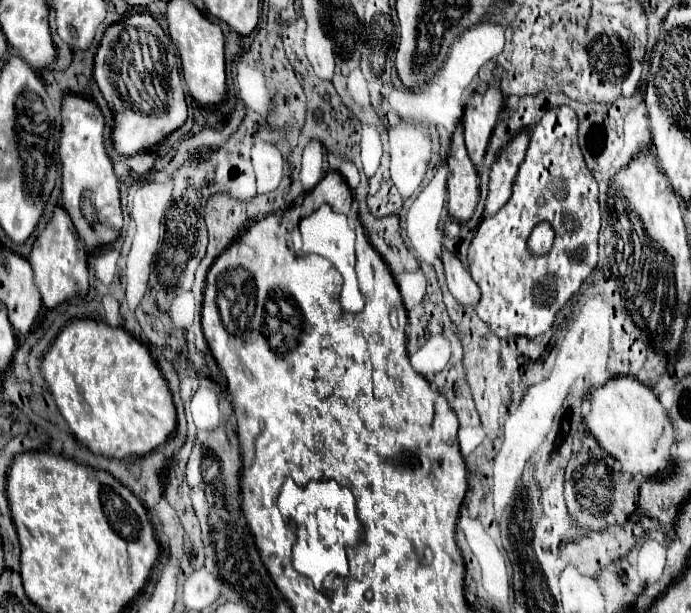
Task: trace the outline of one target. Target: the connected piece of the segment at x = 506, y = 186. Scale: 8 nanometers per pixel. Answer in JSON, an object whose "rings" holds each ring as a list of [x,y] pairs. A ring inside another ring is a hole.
{"rings":[[[519,132],[497,156],[495,164],[491,166],[491,178],[489,178],[489,196],[485,202],[485,212],[483,218],[495,216],[499,208],[509,200],[511,196],[511,184],[517,176],[519,164],[523,162],[525,150],[529,144],[529,134]]]}

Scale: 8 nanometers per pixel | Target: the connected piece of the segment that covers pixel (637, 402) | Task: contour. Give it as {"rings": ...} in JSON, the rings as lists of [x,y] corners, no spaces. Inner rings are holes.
{"rings":[[[631,376],[611,378],[605,386],[595,388],[591,392],[591,410],[587,416],[583,416],[583,424],[593,434],[593,438],[599,442],[601,448],[605,452],[609,452],[615,460],[621,462],[623,472],[643,474],[643,476],[655,476],[655,474],[663,476],[669,472],[671,462],[673,462],[671,446],[675,442],[671,420],[669,420],[667,412],[663,410],[663,406],[659,404],[653,390],[647,388],[643,382],[639,382],[637,378],[631,378]]]}

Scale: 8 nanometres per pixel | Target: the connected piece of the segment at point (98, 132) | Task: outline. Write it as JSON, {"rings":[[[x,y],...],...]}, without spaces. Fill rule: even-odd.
{"rings":[[[67,96],[67,100],[61,100],[61,116],[63,130],[59,138],[59,160],[63,174],[63,208],[69,212],[85,246],[93,250],[101,244],[115,242],[123,226],[119,180],[113,172],[113,162],[105,152],[105,118],[93,100],[83,100],[81,96]]]}

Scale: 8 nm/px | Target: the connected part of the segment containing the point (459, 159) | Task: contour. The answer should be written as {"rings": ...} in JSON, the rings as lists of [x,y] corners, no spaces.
{"rings":[[[463,124],[457,126],[451,138],[451,152],[447,158],[447,196],[449,196],[449,214],[453,220],[467,222],[473,216],[473,210],[479,200],[477,168],[473,166],[469,152],[463,140]]]}

